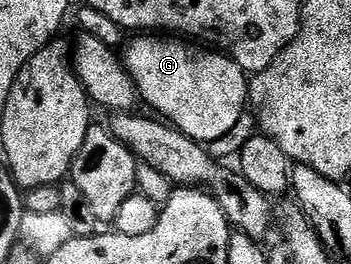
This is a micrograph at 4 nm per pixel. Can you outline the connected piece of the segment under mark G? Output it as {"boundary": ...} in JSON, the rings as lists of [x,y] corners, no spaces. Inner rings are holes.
{"boundary":[[[157,33],[138,34],[130,41],[129,48],[127,47],[128,43],[123,51],[123,62],[129,76],[137,85],[137,93],[143,103],[154,107],[162,120],[168,121],[195,142],[208,145],[230,133],[241,115],[247,111],[249,103],[247,73],[228,55],[181,37],[162,37]]]}

